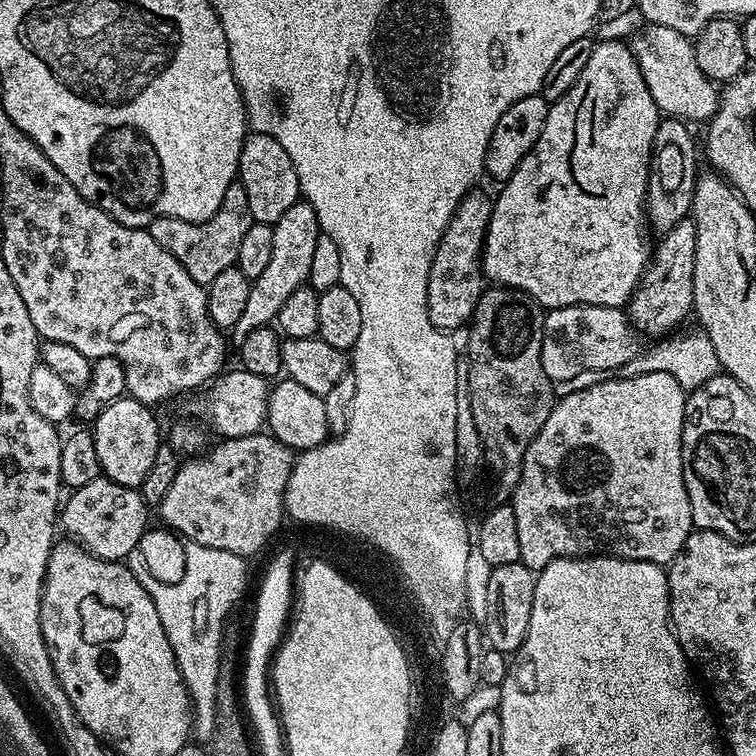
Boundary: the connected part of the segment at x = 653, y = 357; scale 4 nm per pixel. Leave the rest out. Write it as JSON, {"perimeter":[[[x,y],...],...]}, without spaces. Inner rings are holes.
{"perimeter":[[[703,334],[697,336],[678,336],[664,338],[659,341],[652,349],[641,351],[639,356],[635,356],[630,362],[624,362],[614,370],[586,370],[581,374],[576,374],[574,378],[557,380],[553,383],[553,388],[557,399],[565,397],[567,394],[577,393],[578,390],[588,389],[598,382],[617,380],[618,378],[636,378],[638,374],[670,374],[674,382],[678,382],[685,390],[691,390],[702,386],[710,378],[714,378],[721,371],[718,362],[718,354],[714,354],[714,345],[710,343],[710,338]],[[673,339],[673,340],[670,340]],[[664,340],[664,341],[663,341]]]}

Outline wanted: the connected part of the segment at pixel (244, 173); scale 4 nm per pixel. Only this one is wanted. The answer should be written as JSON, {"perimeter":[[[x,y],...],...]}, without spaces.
{"perimeter":[[[249,131],[242,142],[240,151],[240,171],[238,183],[246,190],[246,198],[250,202],[250,214],[257,224],[276,224],[290,206],[300,199],[300,183],[294,170],[294,162],[282,150],[282,146],[270,134]]]}

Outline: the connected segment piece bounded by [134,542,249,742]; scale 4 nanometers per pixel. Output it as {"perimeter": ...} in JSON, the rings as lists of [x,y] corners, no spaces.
{"perimeter":[[[185,543],[186,570],[180,580],[171,582],[152,576],[149,569],[140,566],[134,575],[148,591],[158,610],[162,630],[170,638],[182,682],[192,703],[192,732],[200,740],[211,741],[216,730],[216,695],[218,694],[219,646],[223,638],[224,625],[232,607],[240,600],[248,584],[249,561],[226,550],[214,550],[210,546]]]}

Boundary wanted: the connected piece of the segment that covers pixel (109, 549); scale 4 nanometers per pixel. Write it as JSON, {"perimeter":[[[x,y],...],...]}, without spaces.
{"perimeter":[[[103,474],[94,478],[94,482],[86,482],[86,486],[71,489],[72,496],[63,501],[58,513],[58,524],[64,528],[69,537],[80,547],[85,548],[99,560],[127,561],[131,552],[135,553],[140,540],[150,527],[148,512],[150,505],[144,501],[139,488],[118,486]]]}

